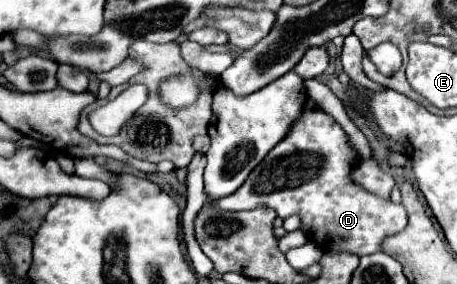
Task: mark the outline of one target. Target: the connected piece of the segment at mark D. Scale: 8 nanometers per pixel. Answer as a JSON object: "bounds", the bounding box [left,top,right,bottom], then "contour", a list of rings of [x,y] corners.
{"bounds":[203,109,407,257],"contour":[[[307,109],[301,115],[301,119],[293,125],[289,135],[267,153],[267,157],[249,173],[245,183],[235,193],[215,201],[207,201],[203,209],[215,207],[221,211],[241,211],[241,209],[255,209],[255,207],[271,207],[283,219],[297,213],[301,217],[301,229],[307,233],[309,241],[317,243],[323,251],[339,249],[339,251],[355,253],[359,257],[377,253],[383,239],[399,233],[407,225],[407,213],[403,205],[395,205],[391,201],[381,203],[381,197],[371,195],[361,187],[355,187],[349,181],[349,173],[355,167],[355,163],[357,157],[353,157],[353,149],[339,123],[325,111]]]}

